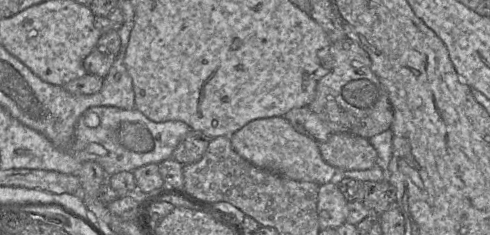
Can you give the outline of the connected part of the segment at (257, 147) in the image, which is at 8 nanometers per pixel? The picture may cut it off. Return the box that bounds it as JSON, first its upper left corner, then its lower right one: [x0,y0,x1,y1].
[229,116,338,185]

